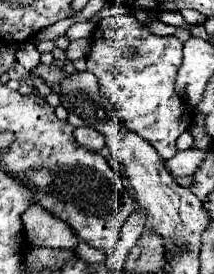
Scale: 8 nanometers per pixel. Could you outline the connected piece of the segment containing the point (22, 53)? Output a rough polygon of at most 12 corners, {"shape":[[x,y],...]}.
{"shape":[[33,42],[17,48],[17,62],[25,70],[39,64],[39,52]]}

